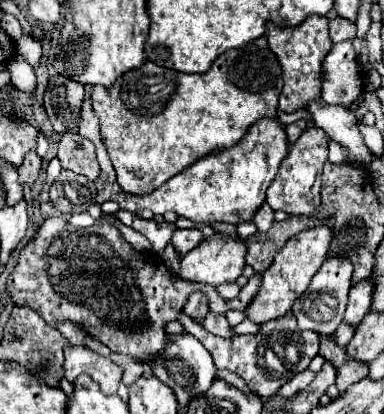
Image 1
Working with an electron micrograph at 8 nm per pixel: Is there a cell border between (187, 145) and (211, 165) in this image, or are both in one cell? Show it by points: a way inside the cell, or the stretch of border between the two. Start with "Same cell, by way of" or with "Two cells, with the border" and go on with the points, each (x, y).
Two cells, with the border (178, 174), (186, 170), (188, 166), (195, 164), (200, 158), (205, 158), (208, 154), (218, 153), (232, 147)

